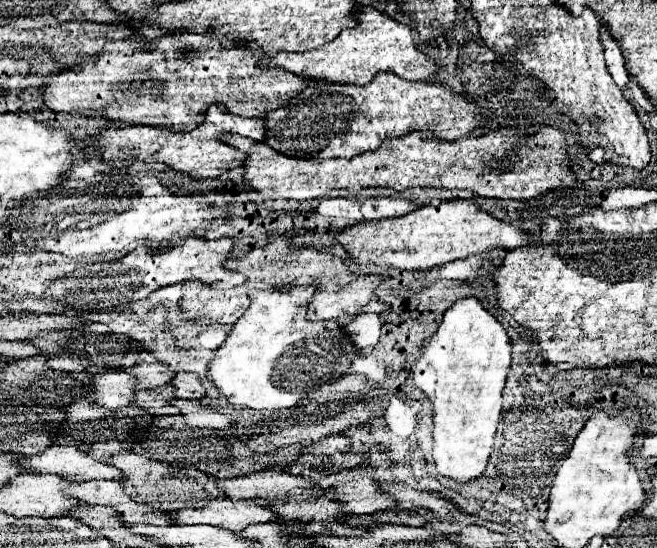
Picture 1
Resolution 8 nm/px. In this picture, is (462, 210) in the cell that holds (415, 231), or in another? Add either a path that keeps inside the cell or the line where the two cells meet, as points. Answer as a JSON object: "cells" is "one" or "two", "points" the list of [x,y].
{"cells":"one","points":[[431,226]]}

